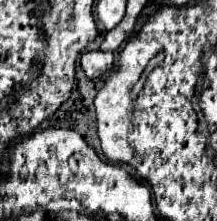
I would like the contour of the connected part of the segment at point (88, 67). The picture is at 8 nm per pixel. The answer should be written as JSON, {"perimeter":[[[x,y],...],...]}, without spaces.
{"perimeter":[[[111,51],[83,53],[81,67],[89,79],[99,79],[113,69],[113,53]]]}

